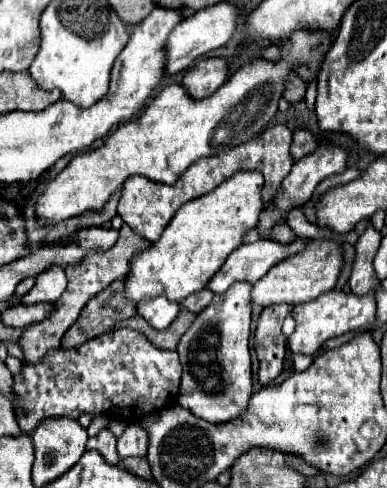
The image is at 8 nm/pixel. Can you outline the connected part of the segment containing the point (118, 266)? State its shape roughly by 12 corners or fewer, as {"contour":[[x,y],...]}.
{"contour":[[129,230],[107,252],[67,266],[57,310],[25,328],[19,346],[37,362],[59,348],[85,304],[151,242]]}

